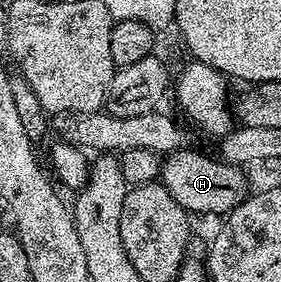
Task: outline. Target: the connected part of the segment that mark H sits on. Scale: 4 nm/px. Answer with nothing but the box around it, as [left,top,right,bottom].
[159,151,249,217]

